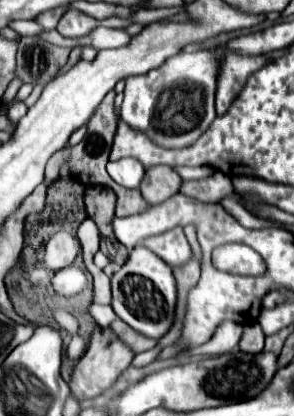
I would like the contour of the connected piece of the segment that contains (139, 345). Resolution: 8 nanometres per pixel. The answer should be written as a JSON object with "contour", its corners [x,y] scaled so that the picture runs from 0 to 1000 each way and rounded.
{"contour":[[[391,769],[384,779],[378,779],[378,788],[398,798],[398,808],[459,846],[459,851],[473,851],[473,846],[493,846],[493,841],[514,841],[527,827],[534,827],[534,817],[514,817],[514,813],[493,813],[493,808],[480,808],[473,798],[459,798],[459,793],[446,793],[418,769]]]}

